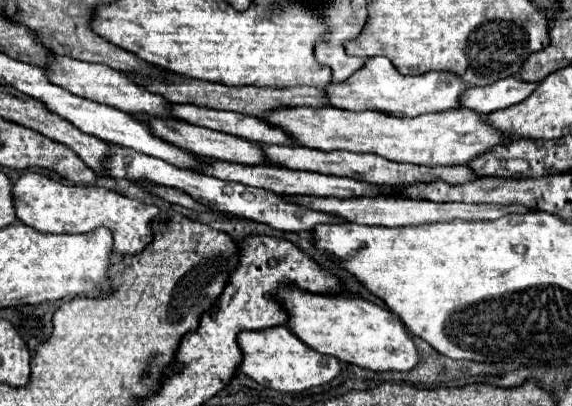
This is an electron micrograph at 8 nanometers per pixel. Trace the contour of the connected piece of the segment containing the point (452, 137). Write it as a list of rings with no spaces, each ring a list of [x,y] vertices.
[[[289,107],[269,111],[261,117],[273,127],[283,129],[293,143],[317,151],[357,151],[375,153],[397,163],[417,165],[467,165],[473,157],[491,151],[507,141],[503,133],[497,133],[485,123],[485,115],[451,109],[433,115],[419,115],[415,119],[393,117],[381,111],[343,111],[335,107]]]

